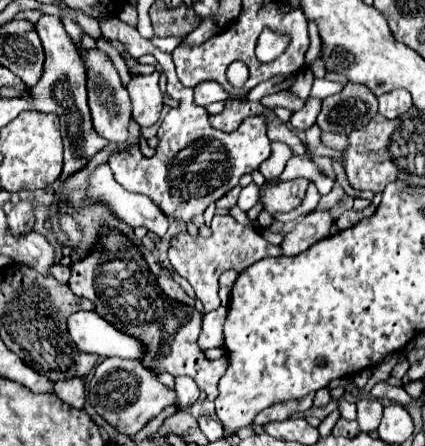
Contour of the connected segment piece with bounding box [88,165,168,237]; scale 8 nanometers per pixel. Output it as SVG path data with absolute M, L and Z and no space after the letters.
M102 165L94 171L88 193L92 203L100 201L110 205L120 222L130 223L134 228L144 225L158 237L164 237L168 231L168 219L164 213L160 213L158 205L154 205L150 197L128 193L122 185L116 183L108 165Z

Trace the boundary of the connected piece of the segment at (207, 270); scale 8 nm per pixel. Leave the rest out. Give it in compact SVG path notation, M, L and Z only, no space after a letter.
M216 213L212 219L212 235L202 237L196 235L192 237L192 245L182 245L182 233L174 235L170 239L170 249L168 249L168 259L172 267L188 279L188 283L194 287L196 297L202 301L206 313L214 311L220 307L220 297L218 297L218 279L220 273L234 269L234 271L244 271L252 263L264 259L264 257L276 257L280 255L278 245L270 245L256 227L252 225L240 225L232 215L228 213Z

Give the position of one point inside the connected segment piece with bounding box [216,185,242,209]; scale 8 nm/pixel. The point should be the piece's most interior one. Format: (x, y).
(231, 197)

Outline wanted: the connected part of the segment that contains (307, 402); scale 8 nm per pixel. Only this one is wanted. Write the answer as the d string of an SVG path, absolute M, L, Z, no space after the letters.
M311 392L310 395L302 397L300 401L286 401L286 403L276 403L268 409L264 409L256 419L254 419L254 425L266 425L266 421L284 421L284 419L290 419L292 415L302 415L306 409L310 409L313 406L313 399L315 392Z

